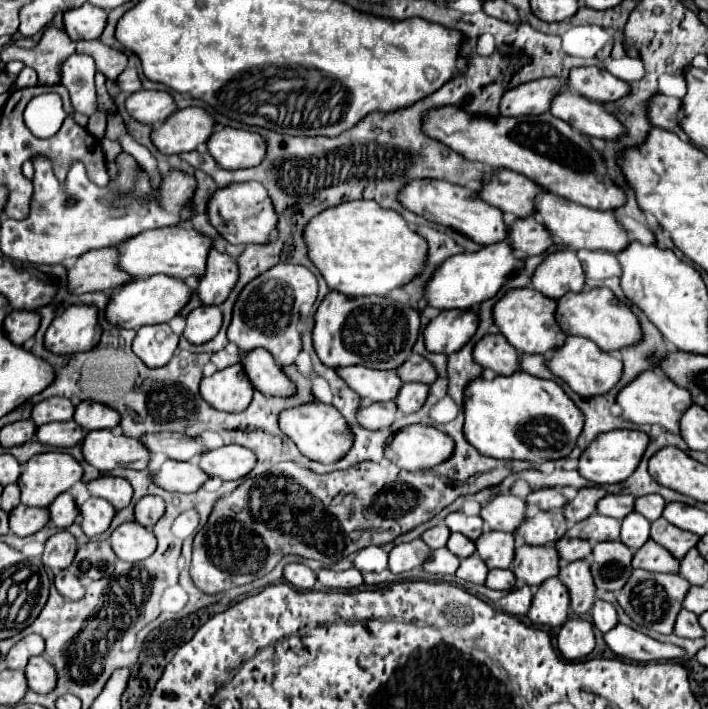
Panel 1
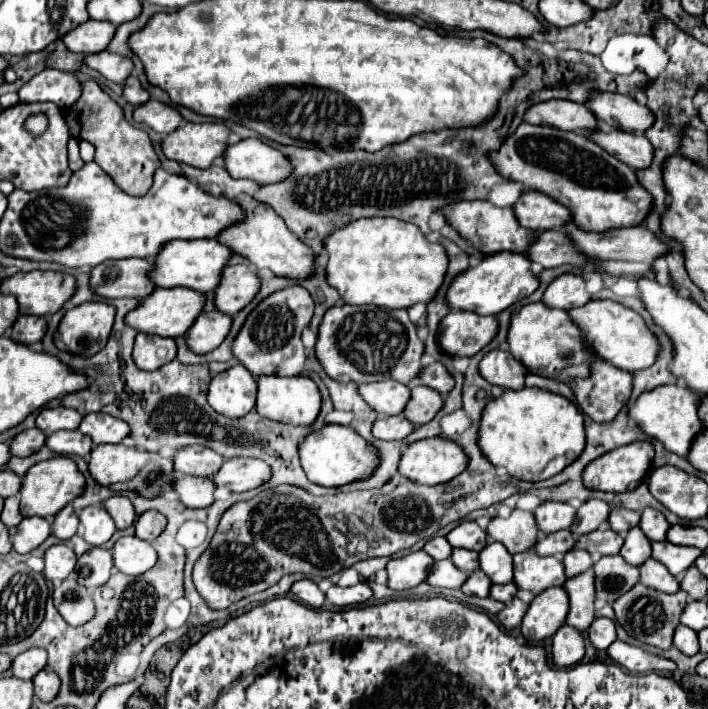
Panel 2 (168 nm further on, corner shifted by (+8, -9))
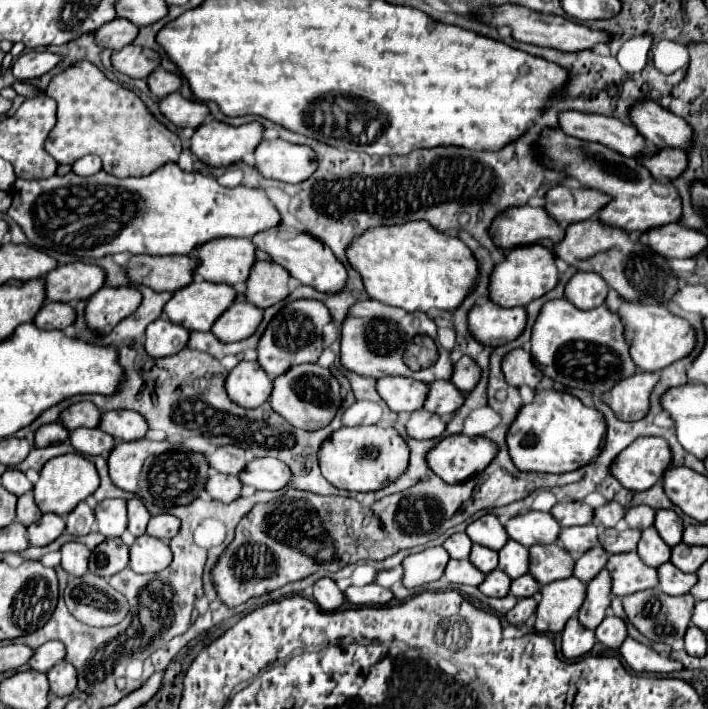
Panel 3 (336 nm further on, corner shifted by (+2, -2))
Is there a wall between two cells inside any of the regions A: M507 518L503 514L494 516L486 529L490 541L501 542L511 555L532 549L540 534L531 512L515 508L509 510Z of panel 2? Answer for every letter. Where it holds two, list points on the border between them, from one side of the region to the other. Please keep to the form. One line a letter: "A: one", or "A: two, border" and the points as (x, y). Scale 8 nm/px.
A: one

